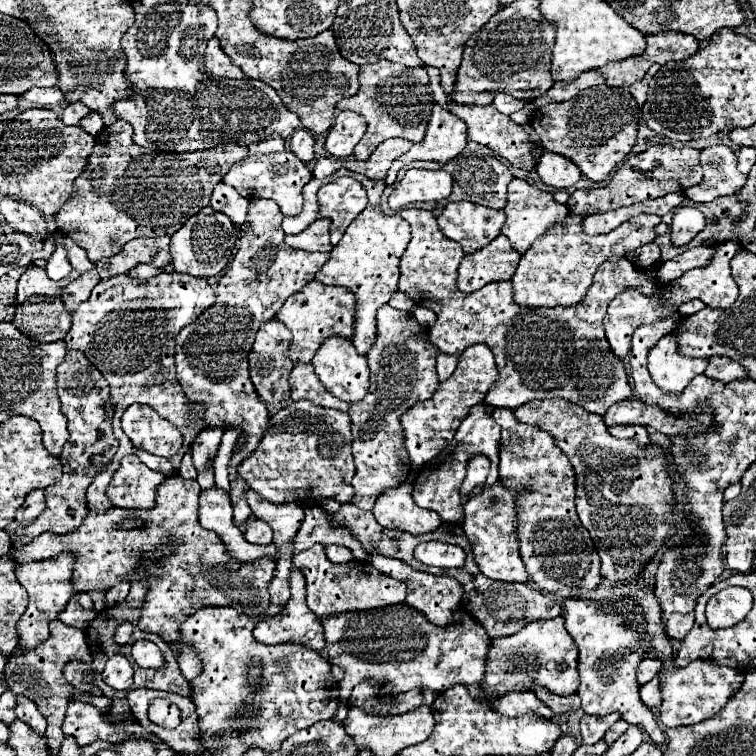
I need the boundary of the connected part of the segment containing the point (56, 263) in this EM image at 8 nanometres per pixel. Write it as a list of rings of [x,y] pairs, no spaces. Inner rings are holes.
[[[60,244],[56,246],[54,254],[48,258],[48,264],[46,264],[46,272],[52,280],[62,280],[66,278],[70,272],[72,272],[72,266],[68,264],[68,256],[66,256],[66,248]]]

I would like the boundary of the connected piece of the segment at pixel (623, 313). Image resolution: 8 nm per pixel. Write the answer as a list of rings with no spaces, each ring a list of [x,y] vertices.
[[[730,238],[724,240],[720,244],[714,246],[714,256],[708,260],[706,266],[700,268],[692,268],[688,272],[684,272],[680,278],[672,280],[672,282],[660,282],[658,290],[650,296],[642,294],[638,288],[626,288],[624,292],[620,292],[608,306],[606,316],[604,316],[604,330],[606,330],[606,340],[610,342],[612,352],[618,358],[624,358],[630,352],[630,338],[634,334],[636,328],[644,326],[644,324],[654,324],[658,320],[670,318],[674,314],[678,314],[678,308],[692,300],[692,298],[700,298],[706,306],[710,308],[728,308],[736,302],[738,298],[738,286],[730,274],[730,260],[732,256],[742,248],[738,238]]]

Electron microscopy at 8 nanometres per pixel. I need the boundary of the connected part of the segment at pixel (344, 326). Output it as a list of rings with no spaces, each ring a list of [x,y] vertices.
[[[312,280],[298,294],[292,294],[284,302],[280,312],[276,314],[276,320],[286,324],[286,328],[292,332],[292,342],[288,348],[290,360],[294,364],[296,362],[310,364],[326,338],[340,336],[352,340],[354,320],[356,320],[356,296],[344,286],[324,286]]]

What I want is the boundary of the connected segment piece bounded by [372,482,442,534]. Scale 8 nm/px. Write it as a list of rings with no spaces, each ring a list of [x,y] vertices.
[[[402,482],[398,488],[386,488],[374,508],[372,514],[376,522],[384,528],[398,528],[412,534],[426,534],[436,530],[442,520],[432,510],[422,510],[412,500],[412,484]]]

